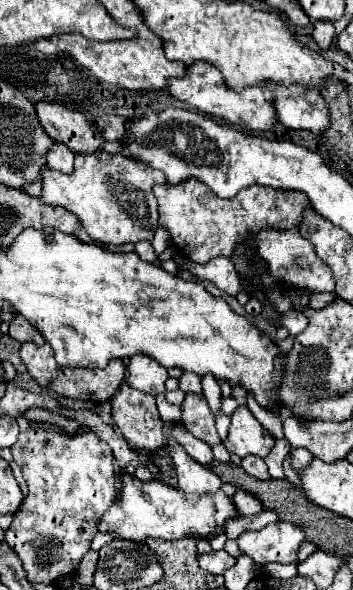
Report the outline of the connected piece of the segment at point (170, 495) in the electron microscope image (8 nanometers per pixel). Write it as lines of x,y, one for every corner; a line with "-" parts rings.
125,470
121,472
121,484
121,492
97,524
97,530
101,534
113,534
117,538
129,540
209,538
221,532
227,518
237,516
233,500
223,492
219,492
217,496
181,496
181,492
165,482
141,482

